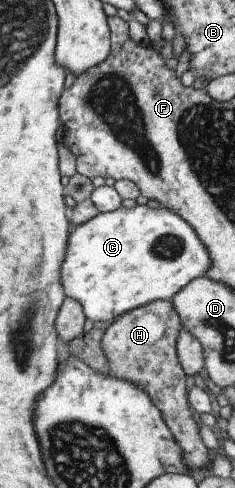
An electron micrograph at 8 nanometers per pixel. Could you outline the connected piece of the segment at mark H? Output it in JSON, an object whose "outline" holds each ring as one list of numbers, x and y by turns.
{"outline":[[154,300,126,312,103,331,100,345,107,361,107,375,129,380,142,388,159,409,166,427,181,449,188,472,208,465,210,457,198,435,195,413,187,402,189,380,180,367,175,352,176,338,181,330,177,313,169,300]]}

